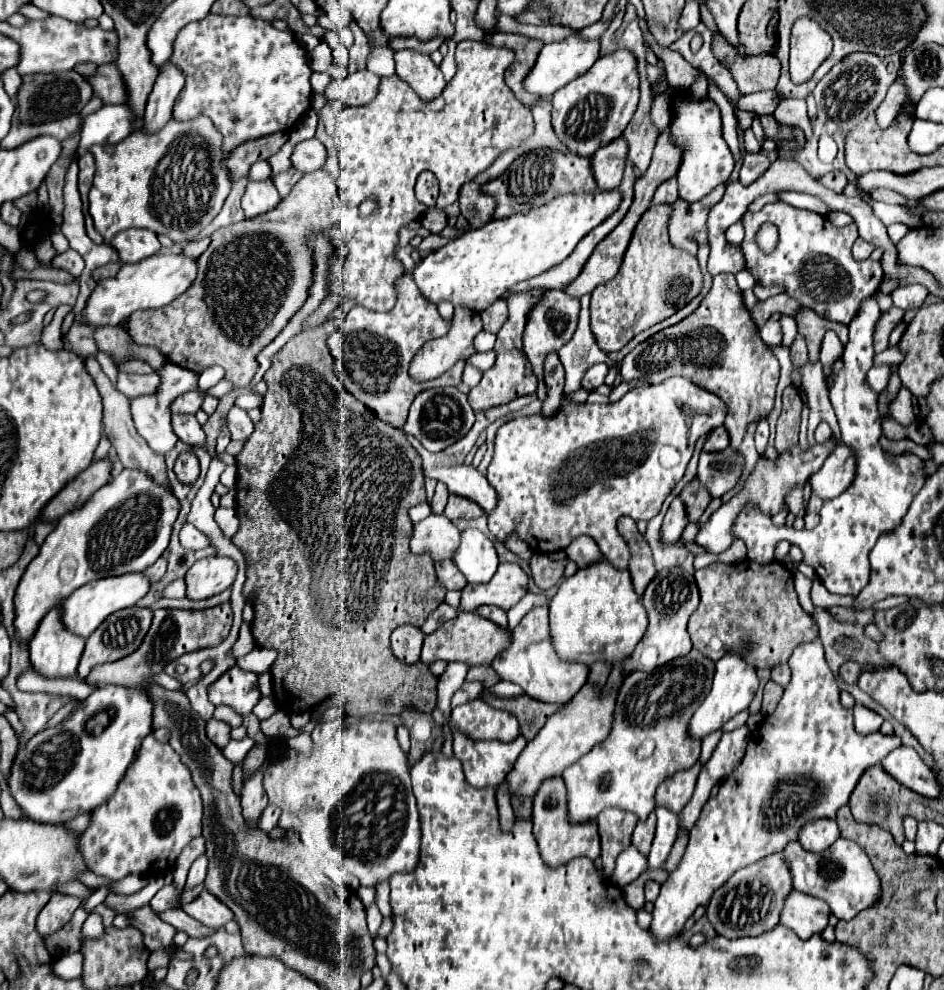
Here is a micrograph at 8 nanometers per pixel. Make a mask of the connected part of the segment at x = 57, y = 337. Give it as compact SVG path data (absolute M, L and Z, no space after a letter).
M61 305L59 306L55 313L51 323L44 327L41 332L40 342L50 350L58 350L63 348L63 342L61 339L61 325L63 319L68 313L73 309L73 306Z

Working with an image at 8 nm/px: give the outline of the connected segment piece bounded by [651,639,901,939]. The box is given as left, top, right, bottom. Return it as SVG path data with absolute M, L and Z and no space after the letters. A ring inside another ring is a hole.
M813 639L811 643L799 645L791 659L791 681L785 687L783 699L779 701L773 715L765 717L763 723L751 733L751 739L745 749L745 757L739 763L739 767L721 783L721 789L717 797L711 797L707 805L701 811L699 823L689 833L689 845L685 849L685 855L675 871L667 877L667 881L661 885L661 893L655 901L653 909L653 923L651 931L657 939L671 939L681 933L685 921L695 913L699 905L707 907L711 895L715 889L719 889L735 871L767 857L769 853L779 853L787 843L797 841L799 831L805 823L813 819L835 819L835 813L839 807L847 805L851 791L855 789L859 777L865 773L865 769L881 763L895 747L901 745L901 739L895 735L883 735L883 733L871 733L871 735L857 735L853 731L853 711L845 709L839 701L839 687L837 681L825 661L821 639ZM787 779L795 781L797 795L795 803L789 807L789 815L799 815L789 821L783 829L765 829L763 819L765 811L771 807L771 799L775 793L781 791L781 787L791 787Z

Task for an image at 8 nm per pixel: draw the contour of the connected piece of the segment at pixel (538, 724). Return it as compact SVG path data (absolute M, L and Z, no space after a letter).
M485 687L479 695L487 705L495 707L495 709L503 709L513 713L519 719L521 725L521 735L531 741L545 725L545 721L563 705L555 705L555 703L543 703L537 699L531 699L529 695L521 695L515 699L503 699L503 697L495 697L493 693L489 693Z

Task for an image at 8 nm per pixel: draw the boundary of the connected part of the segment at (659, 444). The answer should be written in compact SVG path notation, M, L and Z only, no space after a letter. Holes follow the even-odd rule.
M671 377L661 385L635 387L623 399L599 405L595 419L591 419L587 407L595 407L595 403L567 403L567 411L561 413L561 423L555 423L555 415L545 417L537 413L511 419L499 427L493 461L487 471L487 481L499 495L495 511L487 517L489 531L497 541L505 541L515 531L533 551L543 553L565 549L575 537L587 535L595 539L609 563L625 569L629 563L629 547L617 531L617 521L625 515L649 521L659 513L665 497L681 481L699 437L723 425L727 405L685 377ZM619 445L633 447L631 471L621 463L623 451L619 451ZM605 449L607 453L611 451L611 479L599 483L593 477L601 473L587 469L587 463L595 463ZM569 461L573 461L571 473L565 469ZM563 473L569 477L567 489L573 489L575 495L567 501L557 501L555 481Z

